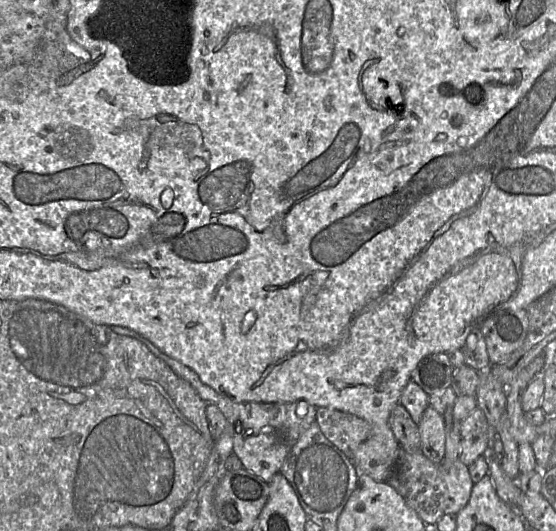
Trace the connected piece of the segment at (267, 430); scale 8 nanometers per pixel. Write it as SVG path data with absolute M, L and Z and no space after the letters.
M306 401L235 403L233 414L226 419L233 452L246 470L269 483L273 475L280 472L291 447L316 419L316 409Z

